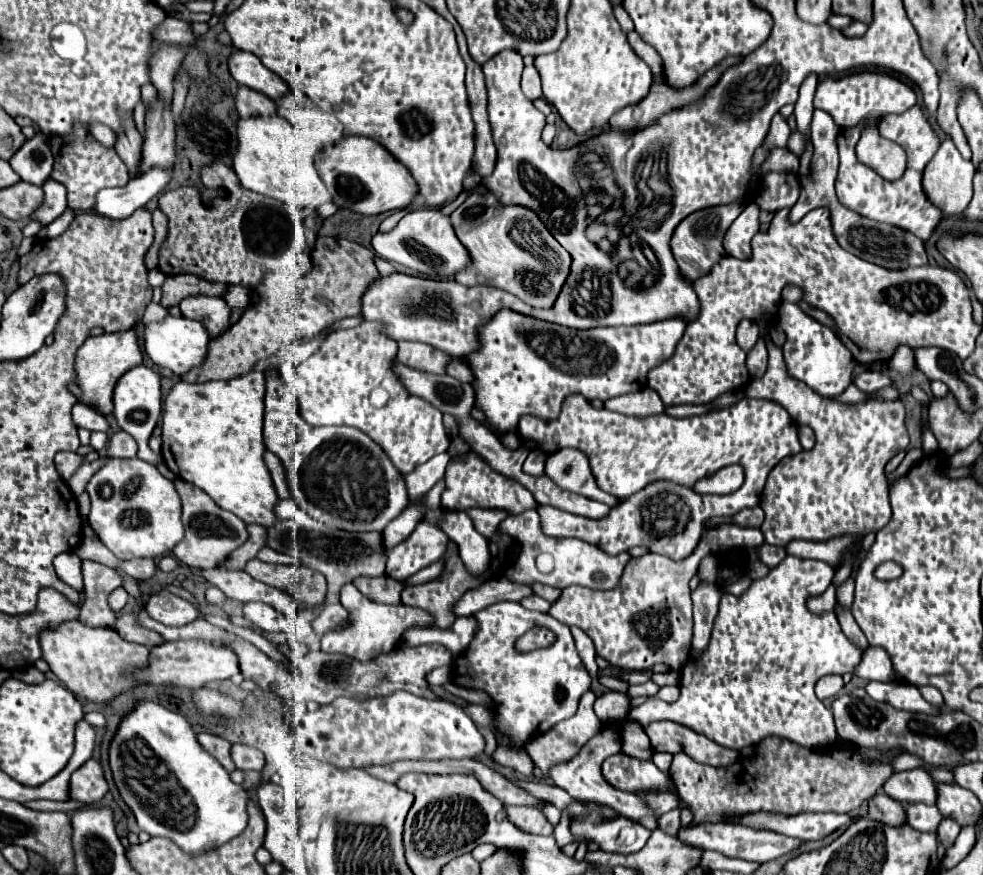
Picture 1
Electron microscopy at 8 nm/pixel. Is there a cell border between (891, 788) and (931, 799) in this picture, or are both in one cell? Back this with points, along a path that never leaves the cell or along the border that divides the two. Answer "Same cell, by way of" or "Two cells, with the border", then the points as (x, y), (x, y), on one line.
Same cell, by way of (911, 795)

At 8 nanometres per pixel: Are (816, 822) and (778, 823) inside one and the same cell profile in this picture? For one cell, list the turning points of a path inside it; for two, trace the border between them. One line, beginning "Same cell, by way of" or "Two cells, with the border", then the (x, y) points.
Same cell, by way of (797, 826)

